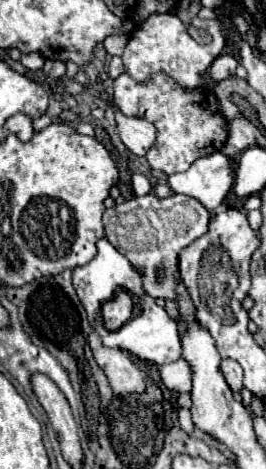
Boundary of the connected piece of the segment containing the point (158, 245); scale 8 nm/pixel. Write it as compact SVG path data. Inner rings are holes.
M147 193L143 197L133 197L129 201L123 201L111 209L107 209L103 213L103 225L105 225L105 239L117 249L121 251L129 263L135 267L135 269L143 269L141 271L141 281L143 281L143 287L145 291L157 299L173 299L177 297L175 293L175 287L177 287L177 281L175 281L175 273L179 271L177 267L177 255L189 245L193 243L197 237L201 237L205 231L207 231L207 223L209 223L209 211L205 211L205 207L201 207L201 203L197 203L197 199L193 197L187 197L187 195L169 195L165 199L159 199L155 193ZM163 267L165 271L165 277L163 281L159 283L157 281L157 269Z

